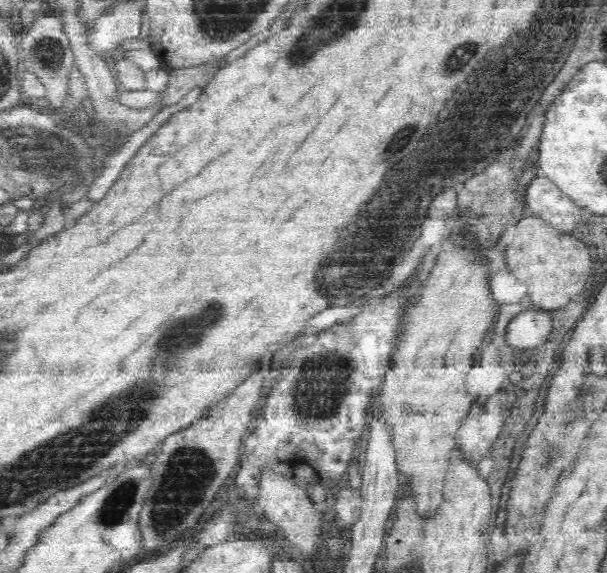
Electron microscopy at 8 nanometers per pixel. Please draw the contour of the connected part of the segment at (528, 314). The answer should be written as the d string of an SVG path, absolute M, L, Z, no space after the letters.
M537 308L526 309L512 317L505 328L507 348L514 352L541 347L552 332L553 319Z

